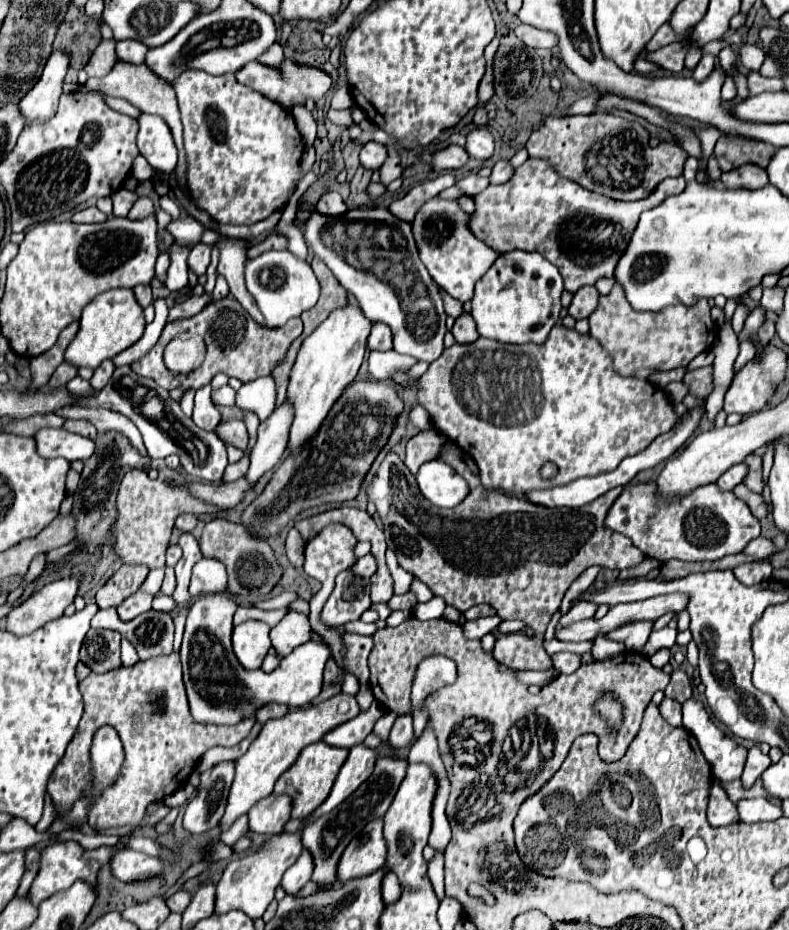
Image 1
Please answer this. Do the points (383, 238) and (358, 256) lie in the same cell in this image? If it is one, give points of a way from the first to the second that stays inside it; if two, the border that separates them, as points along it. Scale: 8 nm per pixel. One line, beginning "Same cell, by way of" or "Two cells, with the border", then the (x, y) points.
Same cell, by way of (362, 256)

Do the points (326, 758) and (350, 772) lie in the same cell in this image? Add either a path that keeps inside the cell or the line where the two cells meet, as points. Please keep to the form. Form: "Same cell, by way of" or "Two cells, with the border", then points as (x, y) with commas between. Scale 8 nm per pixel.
Two cells, with the border (307, 819), (331, 794), (332, 784), (335, 784), (336, 776), (344, 765), (344, 760), (347, 760), (348, 750)

